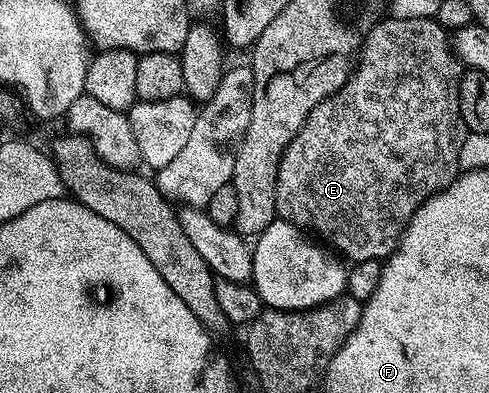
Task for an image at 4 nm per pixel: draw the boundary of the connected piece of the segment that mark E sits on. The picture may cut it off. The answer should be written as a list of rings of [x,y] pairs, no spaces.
[[[391,16],[385,17],[385,22],[377,21],[375,25],[369,29],[364,35],[362,49],[359,51],[358,57],[354,62],[354,69],[349,74],[344,87],[337,94],[332,94],[326,100],[322,100],[317,104],[310,113],[308,119],[302,124],[302,128],[292,137],[292,142],[284,149],[284,154],[280,157],[278,164],[278,180],[276,181],[276,213],[283,221],[294,224],[300,230],[307,232],[309,235],[315,236],[321,243],[327,244],[337,255],[343,256],[349,263],[361,262],[362,260],[384,260],[388,255],[396,249],[396,245],[400,243],[400,236],[404,229],[408,226],[408,221],[412,219],[412,214],[423,204],[427,198],[431,198],[438,190],[444,190],[449,184],[456,179],[461,173],[460,169],[460,153],[462,152],[462,140],[466,133],[464,117],[460,111],[460,79],[462,77],[462,63],[456,59],[456,55],[452,53],[450,47],[450,38],[446,30],[439,25],[435,17],[431,18],[394,18]]]

